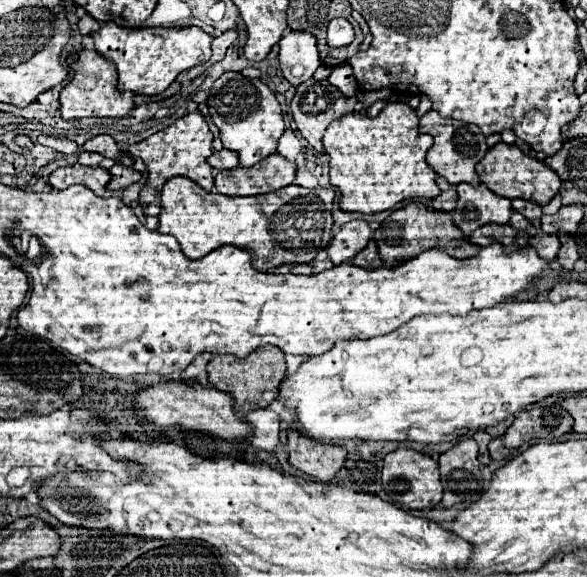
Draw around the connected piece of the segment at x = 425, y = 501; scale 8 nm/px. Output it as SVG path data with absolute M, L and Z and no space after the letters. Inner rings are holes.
M397 449L385 457L383 487L389 495L393 495L401 505L405 505L409 509L435 507L443 497L437 461L433 461L429 455L423 455L423 453L413 451L413 449Z

